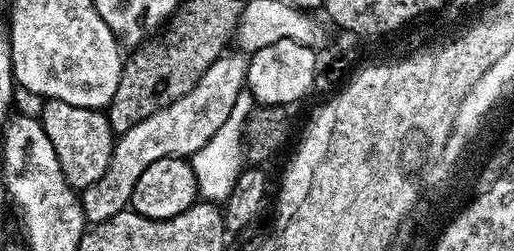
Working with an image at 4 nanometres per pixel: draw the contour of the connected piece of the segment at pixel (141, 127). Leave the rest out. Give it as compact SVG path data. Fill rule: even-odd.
M237 50L222 54L218 60L211 62L207 73L203 74L187 94L120 133L103 178L97 179L80 193L79 199L86 221L91 224L101 223L124 211L133 199L136 182L139 182L140 175L152 162L159 162L159 159L169 156L189 158L202 149L211 140L215 130L219 130L219 126L227 122L227 114L231 114L231 106L235 106L235 98L239 98L239 94L246 91L248 69L248 55Z

